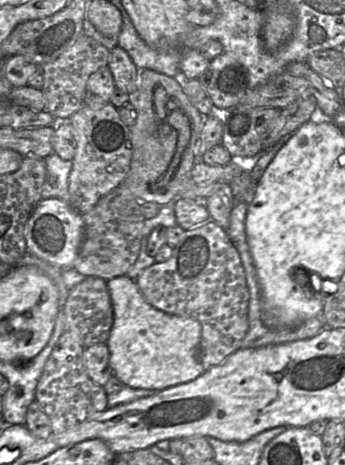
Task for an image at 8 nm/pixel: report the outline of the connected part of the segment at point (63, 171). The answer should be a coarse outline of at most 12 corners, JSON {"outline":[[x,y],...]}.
{"outline":[[52,153],[44,158],[42,199],[69,203],[72,162]]}

